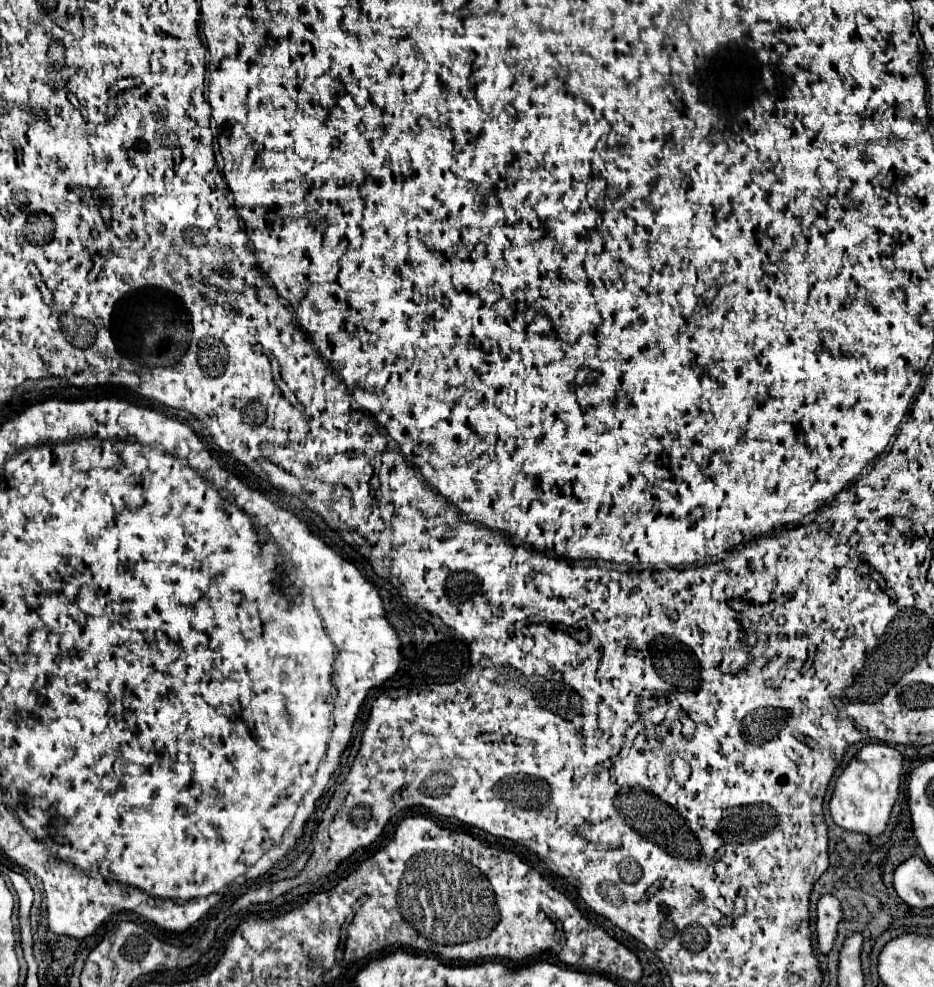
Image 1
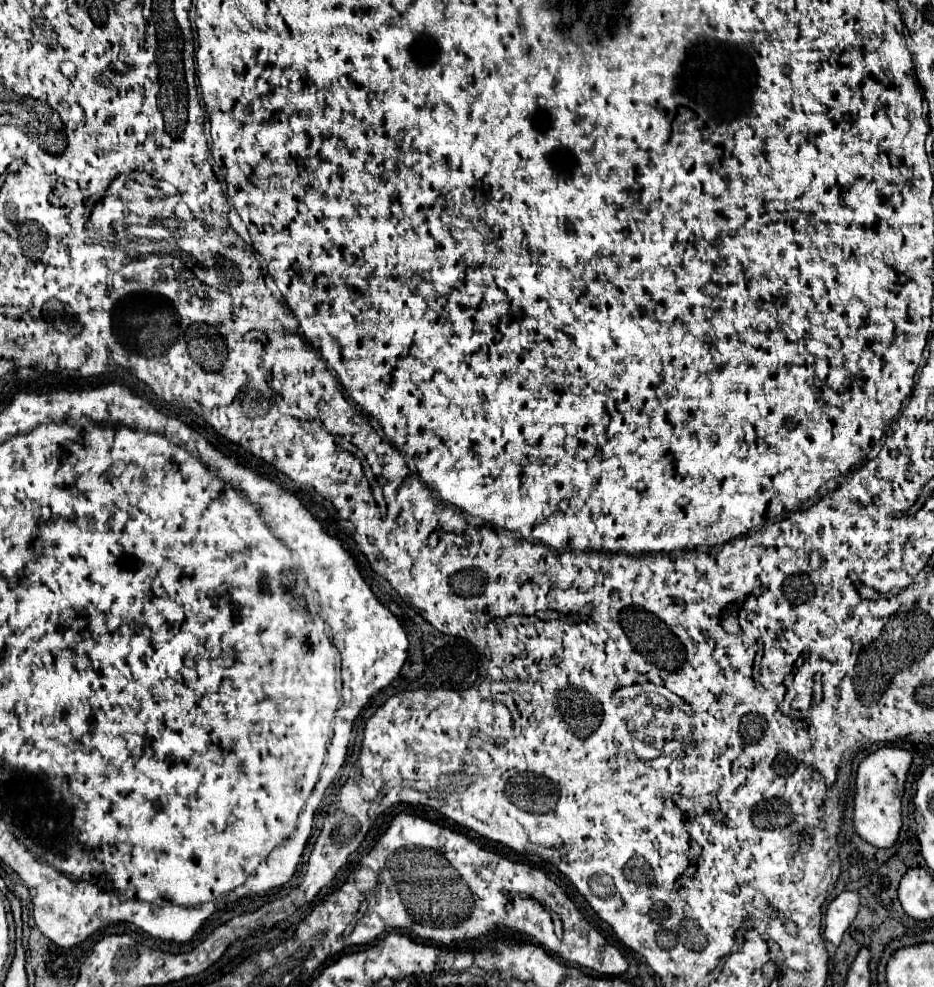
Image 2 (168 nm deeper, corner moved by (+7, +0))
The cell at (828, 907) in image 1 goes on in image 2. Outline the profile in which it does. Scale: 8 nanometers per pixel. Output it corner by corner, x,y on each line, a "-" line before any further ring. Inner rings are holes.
842,892
828,904
826,916
824,916
824,922
826,922
824,938
828,942
832,942
834,946
838,946
842,942
842,934
854,920
854,916
858,912
858,904
860,904
860,900
858,900
856,892

